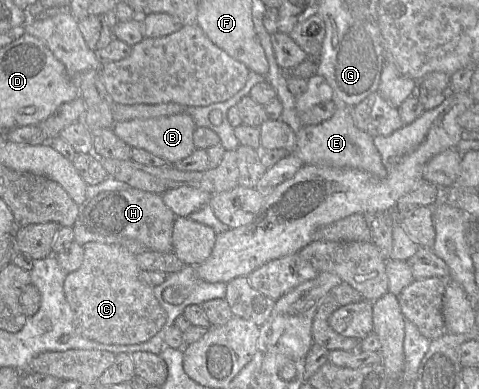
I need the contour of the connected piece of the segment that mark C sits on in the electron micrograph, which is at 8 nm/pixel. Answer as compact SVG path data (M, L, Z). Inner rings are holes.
M91 241L84 246L81 267L64 280L64 294L74 315L74 328L86 339L106 345L133 345L148 341L165 325L167 314L156 299L153 288L140 280L136 255L119 244Z

